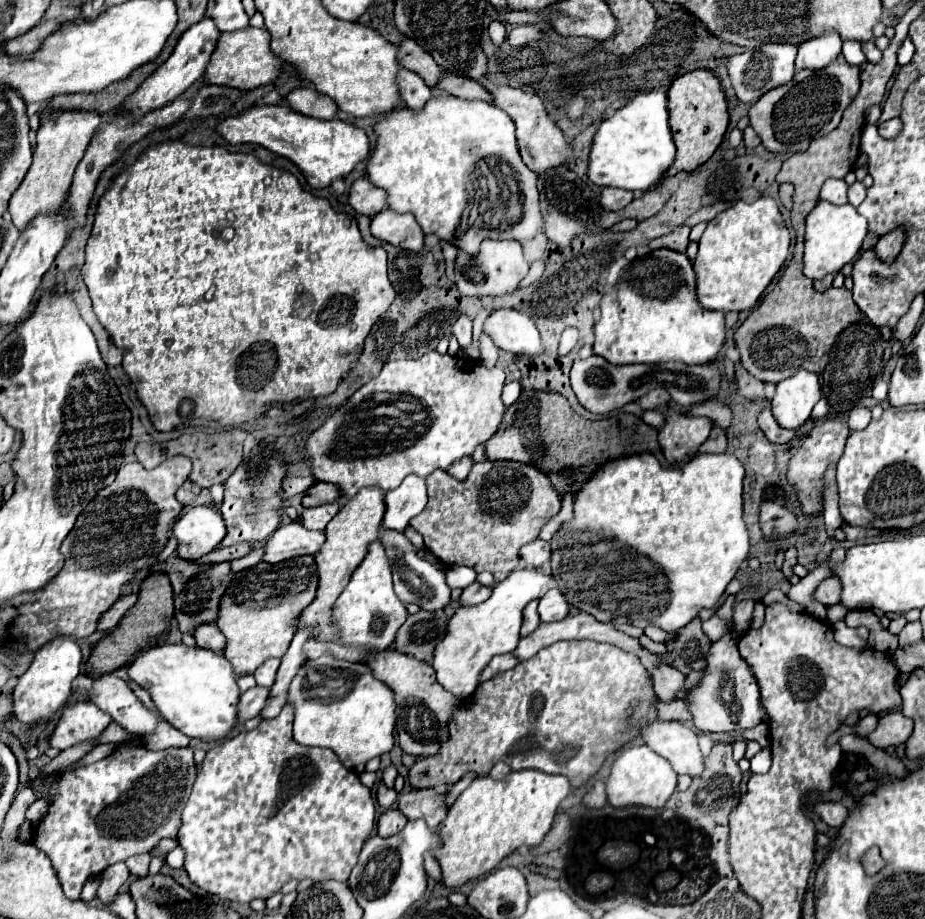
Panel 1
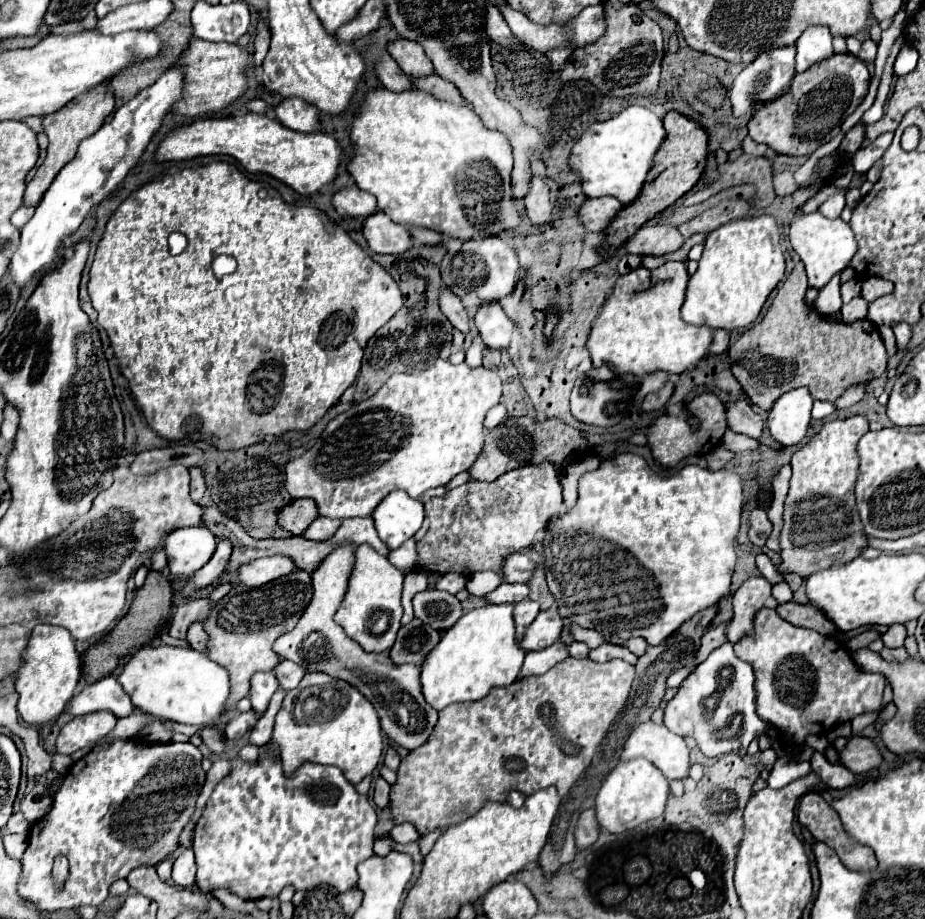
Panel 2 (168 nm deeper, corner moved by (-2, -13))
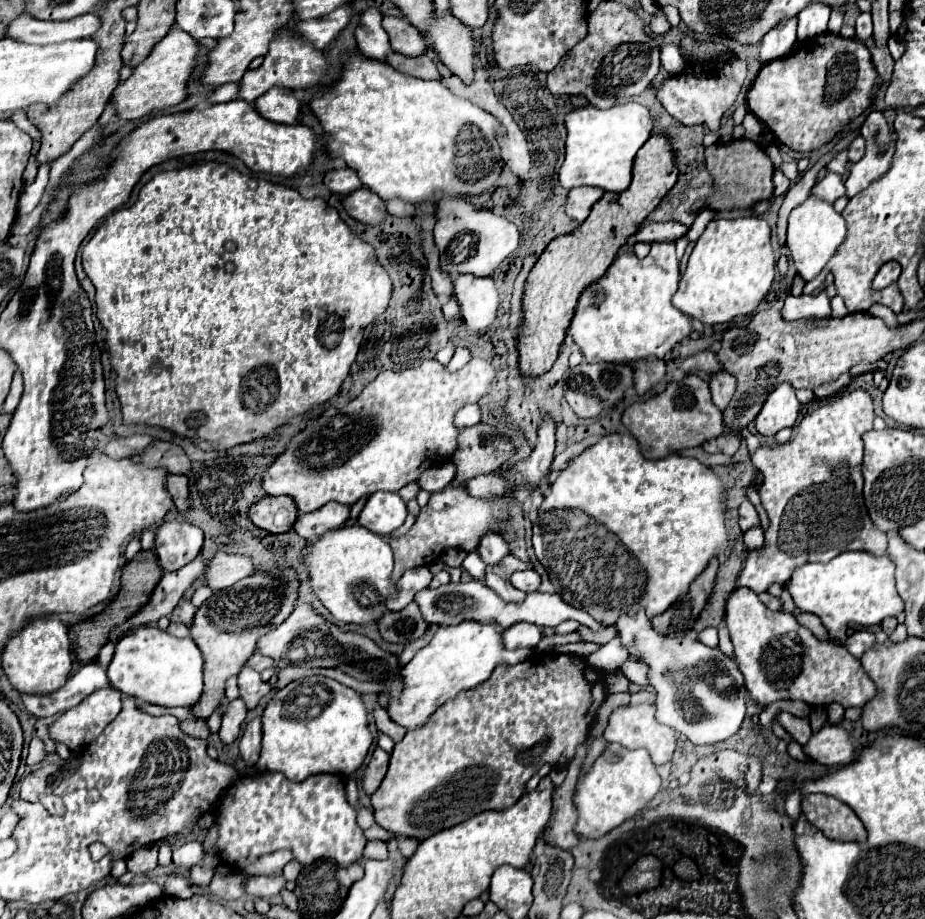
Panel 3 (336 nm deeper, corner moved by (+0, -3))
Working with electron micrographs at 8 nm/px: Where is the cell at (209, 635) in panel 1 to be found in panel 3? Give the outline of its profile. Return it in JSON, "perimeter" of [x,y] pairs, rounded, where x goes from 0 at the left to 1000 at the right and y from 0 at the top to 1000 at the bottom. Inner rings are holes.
{"perimeter":[[[194,654],[194,658],[185,667],[185,676],[196,676],[200,680],[206,680],[211,665],[213,665],[213,661],[209,661],[206,654]]]}

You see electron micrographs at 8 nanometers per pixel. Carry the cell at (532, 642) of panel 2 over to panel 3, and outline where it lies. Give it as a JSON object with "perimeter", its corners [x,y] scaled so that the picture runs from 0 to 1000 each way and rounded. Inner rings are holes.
{"perimeter":[[[559,678],[544,687],[544,702],[546,706],[561,706],[561,704],[578,704],[585,697],[585,682],[576,682],[574,678]]]}

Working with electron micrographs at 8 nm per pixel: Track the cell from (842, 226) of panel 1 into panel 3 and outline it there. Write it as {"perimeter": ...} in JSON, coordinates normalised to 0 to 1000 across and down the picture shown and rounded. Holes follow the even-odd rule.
{"perimeter":[[[875,212],[872,219],[868,219],[855,230],[851,247],[851,271],[862,297],[870,306],[879,304],[898,282],[901,273],[905,273],[905,269],[911,264],[914,254],[916,254],[914,238],[901,227],[901,223],[892,221],[890,217],[883,217],[881,212]]]}

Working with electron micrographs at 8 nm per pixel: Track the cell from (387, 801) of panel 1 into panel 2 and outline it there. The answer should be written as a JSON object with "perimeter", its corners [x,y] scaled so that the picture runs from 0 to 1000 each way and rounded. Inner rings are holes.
{"perimeter":[[[410,848],[405,852],[405,865],[403,865],[403,872],[408,878],[421,878],[421,863],[423,863],[423,856],[418,854],[416,848]]]}

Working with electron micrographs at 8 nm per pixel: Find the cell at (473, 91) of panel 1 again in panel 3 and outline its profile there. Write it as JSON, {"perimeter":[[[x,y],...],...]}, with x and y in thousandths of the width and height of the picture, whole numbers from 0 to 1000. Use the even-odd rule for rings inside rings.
{"perimeter":[[[421,55],[416,66],[425,75],[440,79],[440,82],[446,82],[446,84],[453,84],[453,86],[477,86],[477,82],[468,69],[468,60],[464,60],[464,58],[457,58],[453,62],[438,62],[434,58]]]}

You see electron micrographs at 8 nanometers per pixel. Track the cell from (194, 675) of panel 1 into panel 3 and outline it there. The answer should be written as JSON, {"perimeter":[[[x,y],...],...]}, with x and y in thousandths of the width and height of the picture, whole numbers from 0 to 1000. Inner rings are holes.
{"perimeter":[[[148,682],[135,689],[126,702],[116,737],[124,750],[146,761],[174,769],[204,769],[219,752],[219,715],[206,693],[194,695],[172,682]]]}

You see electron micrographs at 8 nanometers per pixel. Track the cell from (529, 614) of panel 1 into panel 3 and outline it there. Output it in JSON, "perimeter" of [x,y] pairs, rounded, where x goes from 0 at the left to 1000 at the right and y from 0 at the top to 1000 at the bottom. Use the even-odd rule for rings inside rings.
{"perimeter":[[[548,604],[542,613],[526,615],[526,619],[524,619],[524,637],[531,639],[546,654],[563,654],[563,652],[568,652],[568,645],[555,641],[550,630],[552,630],[552,626],[557,621],[565,621],[565,619],[572,619],[572,615],[563,613],[555,604]]]}

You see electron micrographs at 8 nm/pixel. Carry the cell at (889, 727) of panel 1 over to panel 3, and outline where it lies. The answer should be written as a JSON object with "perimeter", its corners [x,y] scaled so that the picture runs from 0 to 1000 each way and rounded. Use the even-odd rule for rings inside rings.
{"perimeter":[[[892,789],[868,811],[868,819],[888,832],[916,832],[922,828],[924,815],[911,791]]]}

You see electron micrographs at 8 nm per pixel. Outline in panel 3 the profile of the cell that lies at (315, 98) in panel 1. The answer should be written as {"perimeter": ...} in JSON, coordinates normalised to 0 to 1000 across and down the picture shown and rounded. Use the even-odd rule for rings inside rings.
{"perimeter":[[[293,97],[291,101],[284,101],[276,108],[276,119],[295,134],[317,136],[323,127],[323,110],[319,108],[315,97]]]}

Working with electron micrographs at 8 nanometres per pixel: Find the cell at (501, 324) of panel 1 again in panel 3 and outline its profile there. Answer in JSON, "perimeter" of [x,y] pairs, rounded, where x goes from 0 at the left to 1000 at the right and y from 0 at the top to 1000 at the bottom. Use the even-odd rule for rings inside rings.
{"perimeter":[[[492,299],[490,312],[501,351],[511,360],[522,362],[537,345],[539,323],[533,301]]]}

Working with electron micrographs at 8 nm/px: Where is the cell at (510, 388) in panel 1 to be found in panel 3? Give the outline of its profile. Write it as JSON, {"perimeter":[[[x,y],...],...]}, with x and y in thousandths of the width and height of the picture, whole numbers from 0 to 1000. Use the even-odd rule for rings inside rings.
{"perimeter":[[[505,441],[505,443],[498,443],[498,447],[492,449],[492,462],[498,467],[498,465],[509,465],[509,462],[516,462],[520,458],[520,447],[518,447],[518,441]]]}

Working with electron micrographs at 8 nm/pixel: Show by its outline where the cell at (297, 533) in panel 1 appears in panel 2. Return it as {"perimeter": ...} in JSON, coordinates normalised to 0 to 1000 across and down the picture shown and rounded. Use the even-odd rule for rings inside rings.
{"perimeter":[[[293,604],[278,610],[271,610],[258,619],[258,637],[282,639],[291,632],[297,632],[306,626],[321,621],[321,615],[310,604]]]}

